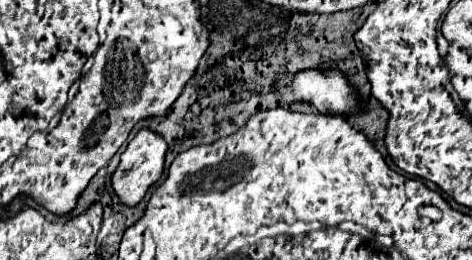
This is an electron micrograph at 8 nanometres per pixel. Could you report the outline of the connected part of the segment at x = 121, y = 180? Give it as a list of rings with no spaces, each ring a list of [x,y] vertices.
[[[143,127],[129,141],[127,151],[121,155],[121,163],[119,163],[117,171],[113,173],[113,189],[125,205],[137,205],[145,197],[147,189],[161,179],[163,165],[165,165],[165,153],[167,153],[165,139],[157,137],[157,133],[153,133],[153,129]]]

